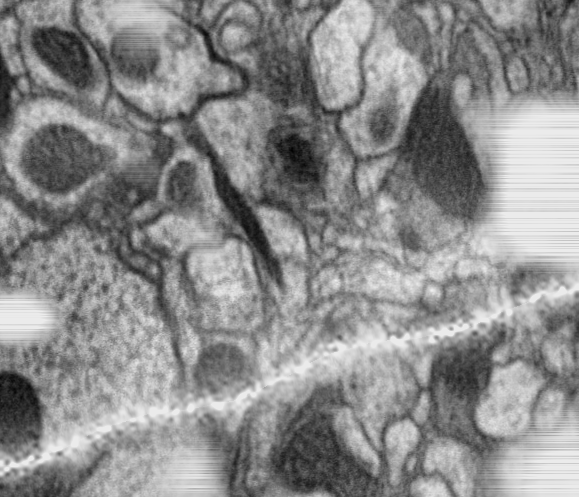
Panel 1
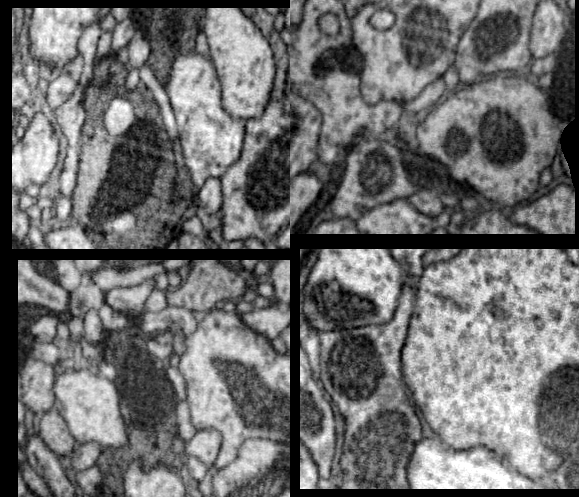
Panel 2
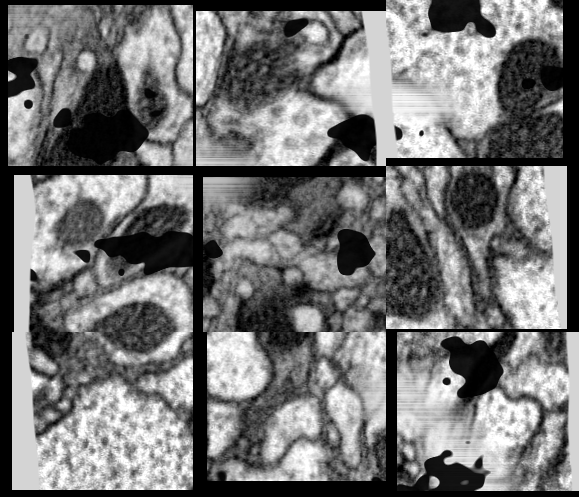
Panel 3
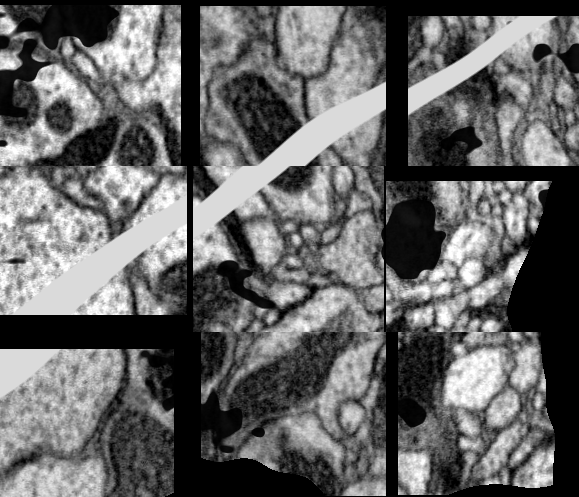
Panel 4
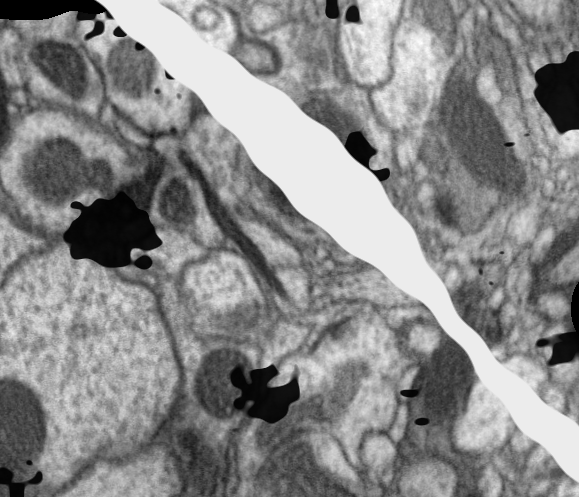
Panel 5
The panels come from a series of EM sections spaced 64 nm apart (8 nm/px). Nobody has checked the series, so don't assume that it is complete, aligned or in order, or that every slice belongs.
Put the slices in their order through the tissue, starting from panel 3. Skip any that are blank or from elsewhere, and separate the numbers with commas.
3, 1, 5, 2, 4

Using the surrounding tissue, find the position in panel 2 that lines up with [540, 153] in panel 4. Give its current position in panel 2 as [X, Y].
[35, 156]

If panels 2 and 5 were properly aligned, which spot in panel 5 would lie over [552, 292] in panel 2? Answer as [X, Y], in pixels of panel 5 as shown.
[24, 313]

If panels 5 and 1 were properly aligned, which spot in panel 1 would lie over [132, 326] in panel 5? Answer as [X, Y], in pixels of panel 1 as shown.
[131, 319]

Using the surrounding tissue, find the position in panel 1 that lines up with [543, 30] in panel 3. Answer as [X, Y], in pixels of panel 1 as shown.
[1, 364]

